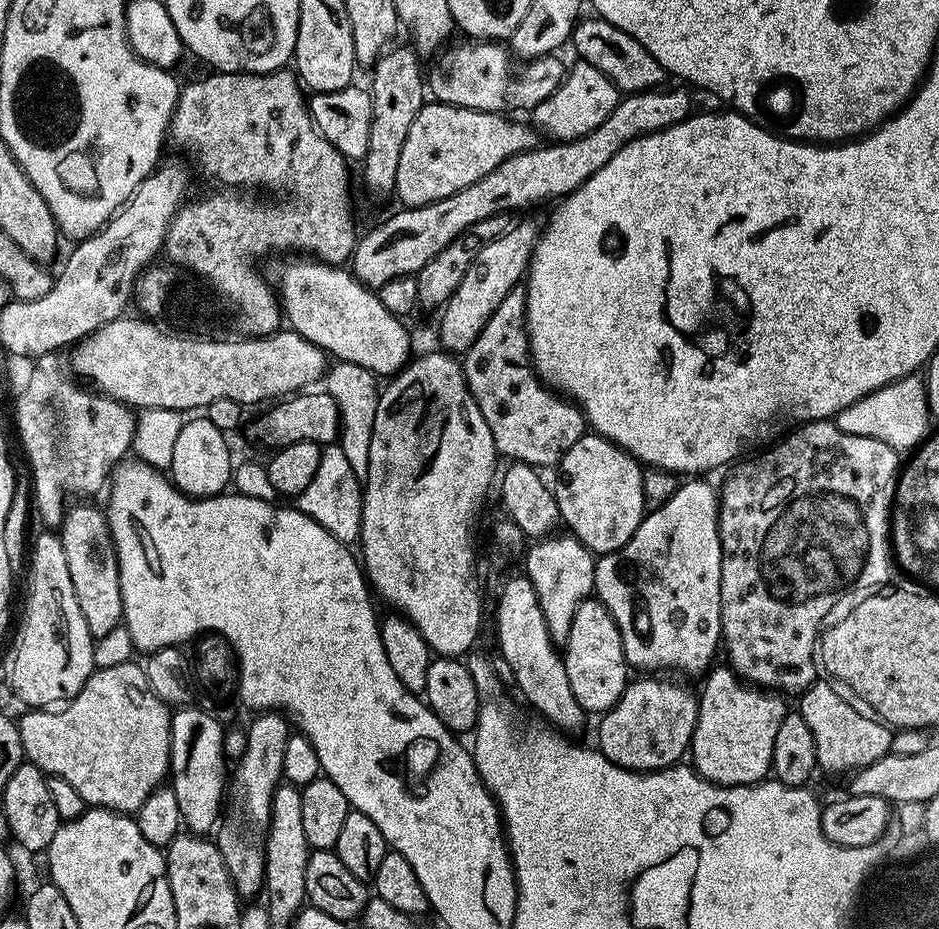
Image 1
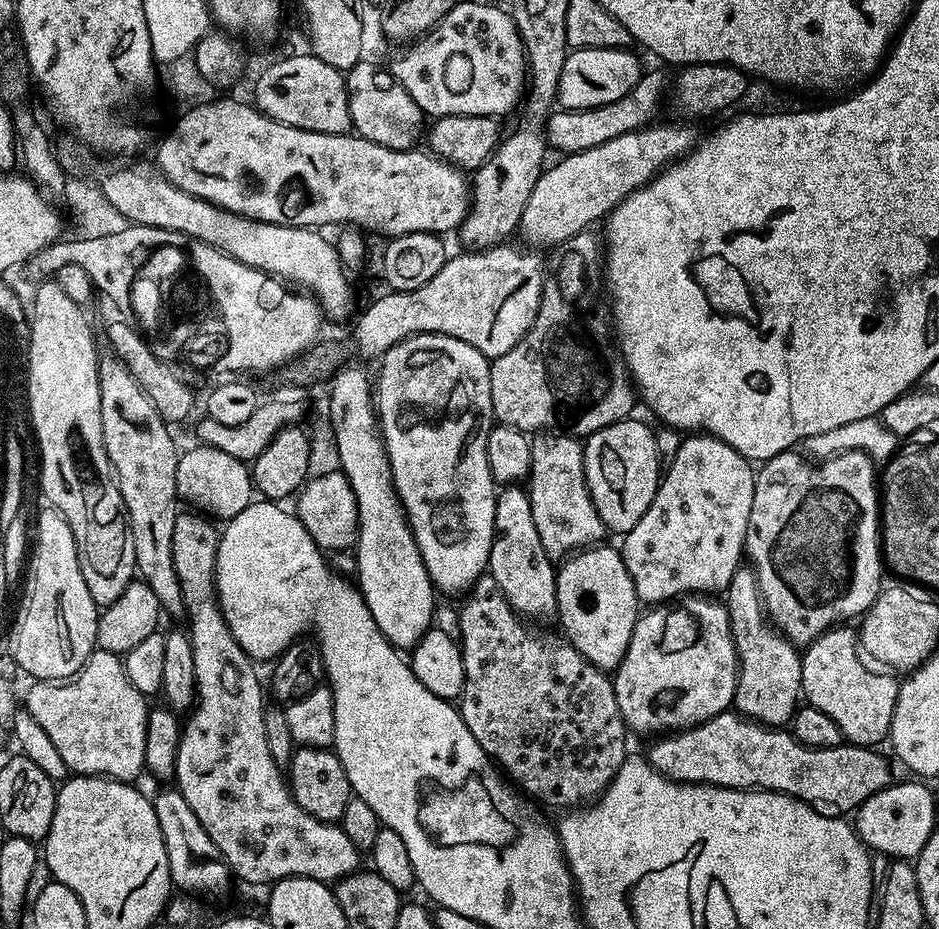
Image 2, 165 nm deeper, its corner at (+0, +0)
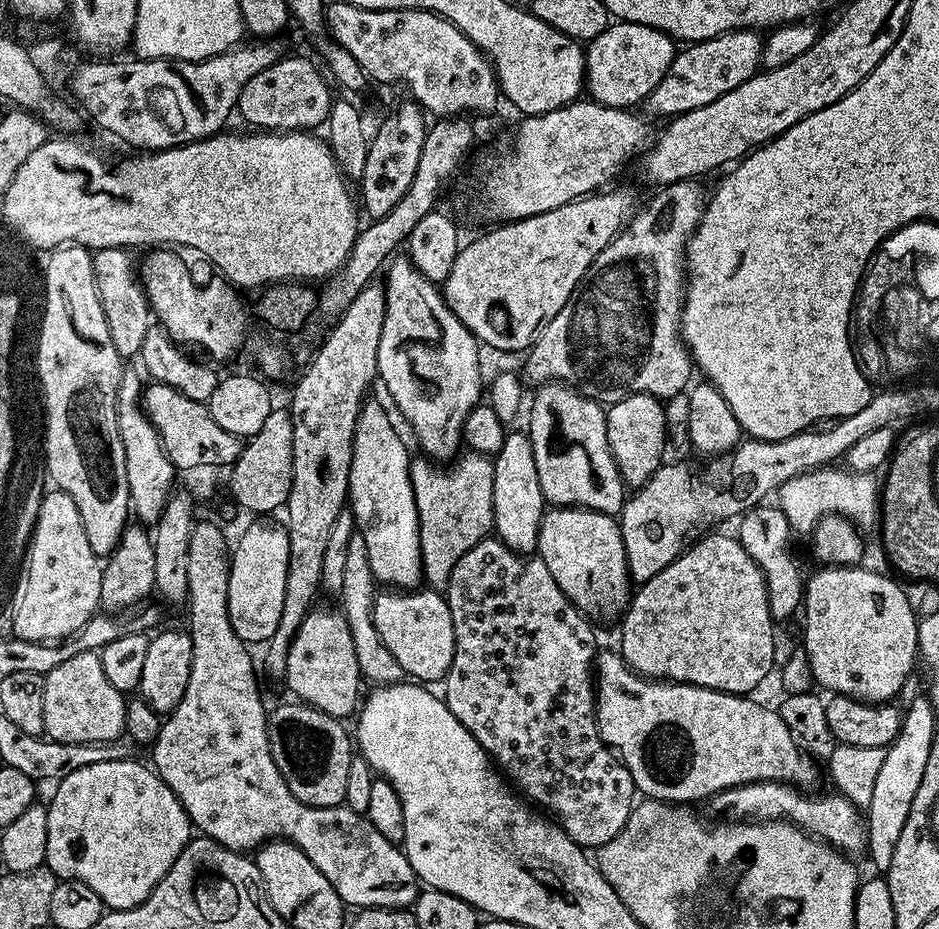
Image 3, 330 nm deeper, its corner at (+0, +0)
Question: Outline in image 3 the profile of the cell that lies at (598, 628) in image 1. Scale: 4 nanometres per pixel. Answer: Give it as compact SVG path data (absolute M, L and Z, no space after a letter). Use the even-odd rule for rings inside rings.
M549 507L540 523L536 546L540 560L546 562L546 570L558 582L558 590L581 612L589 617L619 617L628 607L630 577L617 517L589 508Z

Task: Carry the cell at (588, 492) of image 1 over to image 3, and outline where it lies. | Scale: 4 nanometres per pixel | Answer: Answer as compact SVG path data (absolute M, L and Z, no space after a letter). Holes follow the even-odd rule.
M643 392L622 398L617 404L607 409L606 415L610 450L614 454L614 462L618 466L620 476L629 489L640 488L660 469L665 459L664 444L666 448L668 427L664 417L663 403L655 396Z

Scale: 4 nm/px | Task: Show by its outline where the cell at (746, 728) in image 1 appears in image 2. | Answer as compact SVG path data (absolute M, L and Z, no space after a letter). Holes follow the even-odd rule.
M741 566L726 589L726 607L736 653L740 659L740 677L736 683L735 711L757 724L784 726L795 716L802 700L802 656L779 628L775 627L760 596L756 573Z

